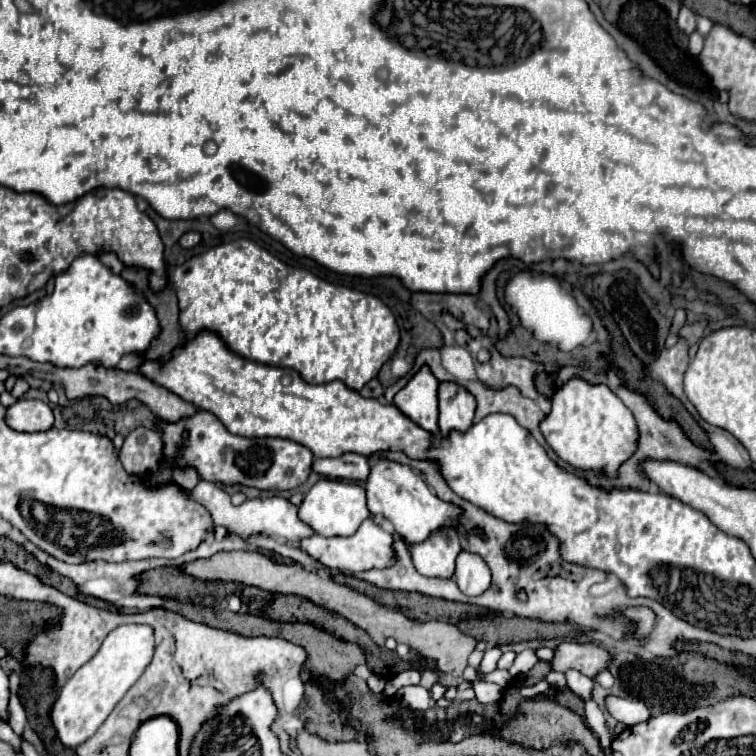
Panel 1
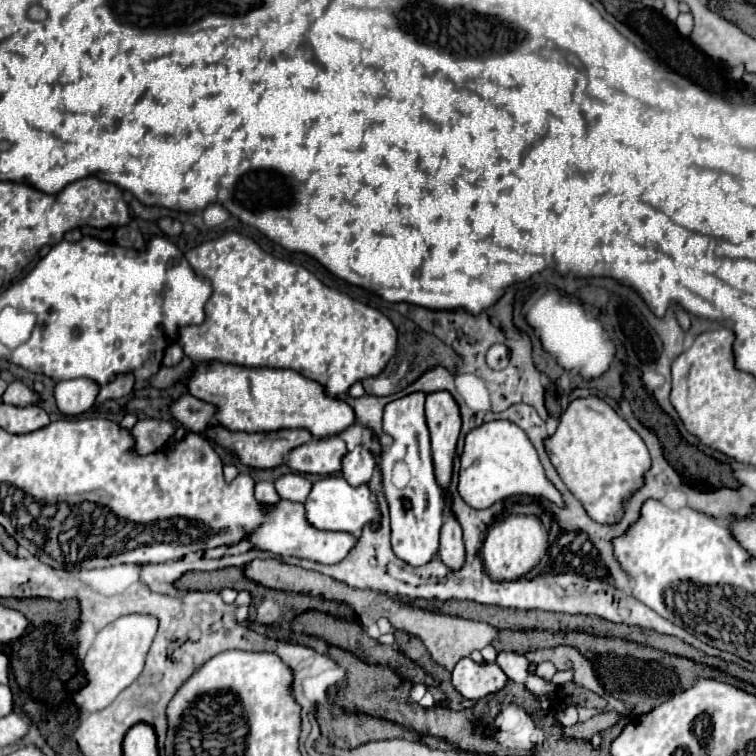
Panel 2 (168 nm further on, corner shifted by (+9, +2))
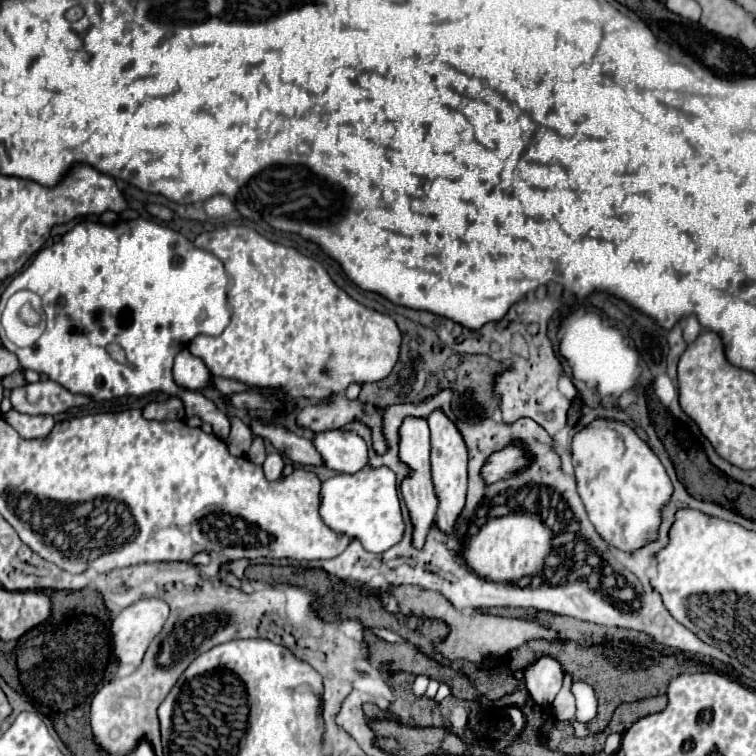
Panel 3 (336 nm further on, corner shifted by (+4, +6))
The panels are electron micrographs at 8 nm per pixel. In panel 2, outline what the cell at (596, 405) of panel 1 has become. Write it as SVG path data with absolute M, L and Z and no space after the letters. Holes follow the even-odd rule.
M597 396L579 398L565 408L557 432L547 438L547 454L589 518L611 526L621 520L623 504L643 488L645 474L651 468L651 456L641 436Z

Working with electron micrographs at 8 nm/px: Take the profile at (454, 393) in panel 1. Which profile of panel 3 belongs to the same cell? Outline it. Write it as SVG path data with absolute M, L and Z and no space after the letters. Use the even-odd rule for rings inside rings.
M434 410L428 416L428 426L430 426L430 444L432 444L432 480L436 494L440 498L438 506L438 516L436 524L444 534L452 534L456 520L460 518L466 502L466 460L468 460L468 450L464 444L462 434L458 432L456 424L442 412Z

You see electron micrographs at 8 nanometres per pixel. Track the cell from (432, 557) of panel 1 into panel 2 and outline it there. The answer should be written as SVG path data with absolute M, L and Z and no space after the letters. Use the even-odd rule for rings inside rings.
M415 392L385 406L383 414L383 452L381 452L381 476L383 490L389 502L391 514L391 544L397 558L411 566L427 564L439 550L439 530L443 526L443 506L445 498L435 482L435 472L431 466L431 444L429 430L423 412L425 396ZM409 500L409 508L403 502Z

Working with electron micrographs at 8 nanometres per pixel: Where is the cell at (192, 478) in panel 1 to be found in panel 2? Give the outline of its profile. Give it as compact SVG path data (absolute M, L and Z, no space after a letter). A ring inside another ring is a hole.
M185 394L177 402L173 402L171 412L179 422L185 424L189 432L201 432L211 420L215 420L217 408L191 394Z

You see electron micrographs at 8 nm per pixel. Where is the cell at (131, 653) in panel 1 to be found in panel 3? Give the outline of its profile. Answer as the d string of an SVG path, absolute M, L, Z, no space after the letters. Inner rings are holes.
M144 598L144 600L134 602L132 606L124 608L110 624L112 646L114 646L114 656L118 658L118 664L138 668L144 658L144 652L148 650L148 646L156 638L156 634L162 630L166 618L168 618L168 604L158 598Z

